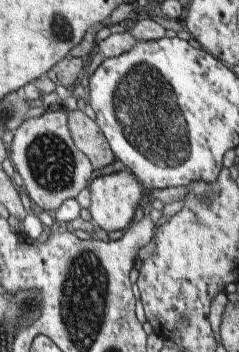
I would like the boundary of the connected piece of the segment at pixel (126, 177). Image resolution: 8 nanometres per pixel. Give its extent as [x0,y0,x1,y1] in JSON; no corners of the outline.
[89,168,189,232]

